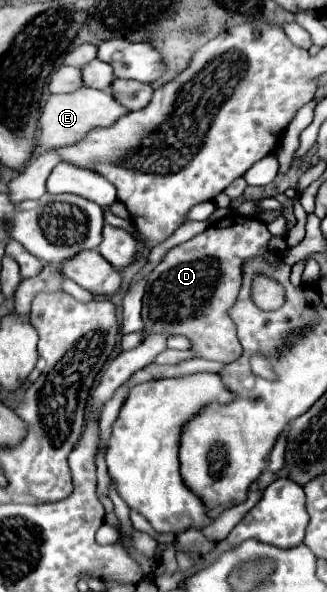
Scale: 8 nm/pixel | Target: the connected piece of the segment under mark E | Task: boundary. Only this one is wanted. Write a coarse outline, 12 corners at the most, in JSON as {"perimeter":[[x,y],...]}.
{"perimeter":[[82,87],[42,103],[38,147],[78,143],[130,109]]}

